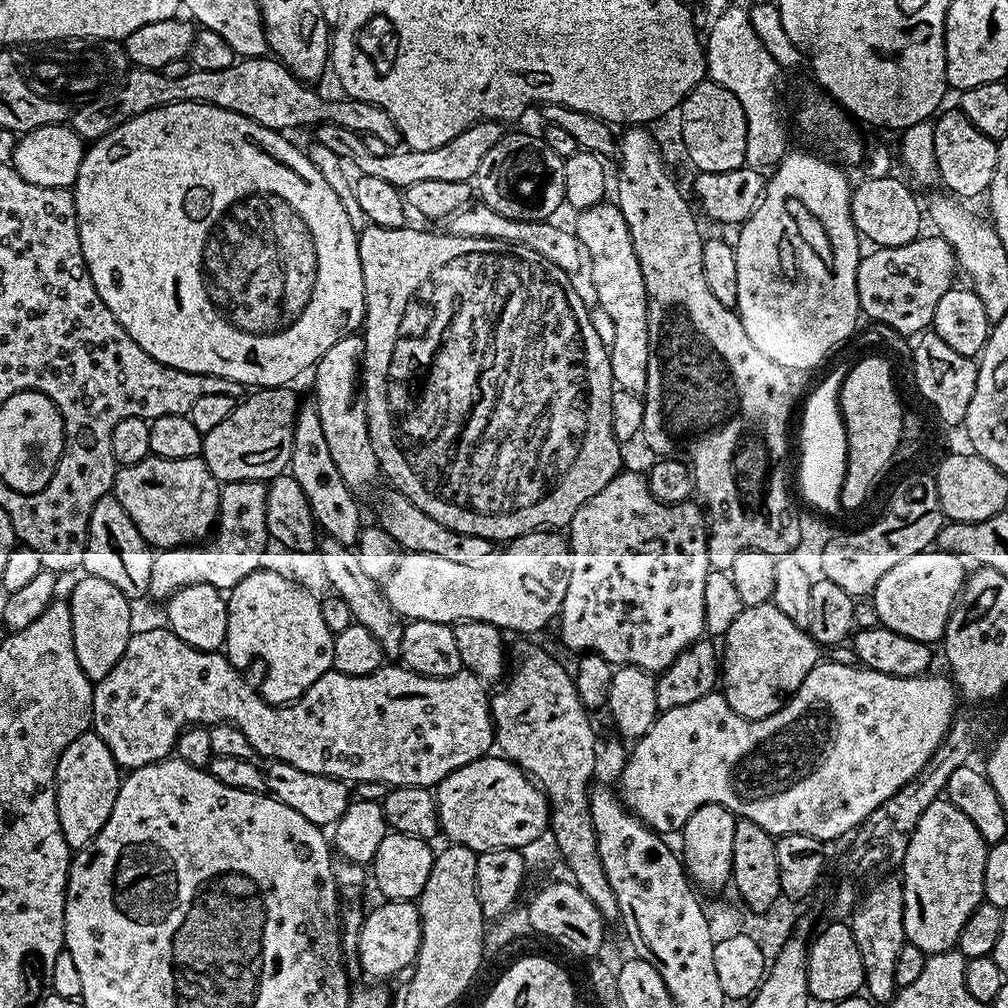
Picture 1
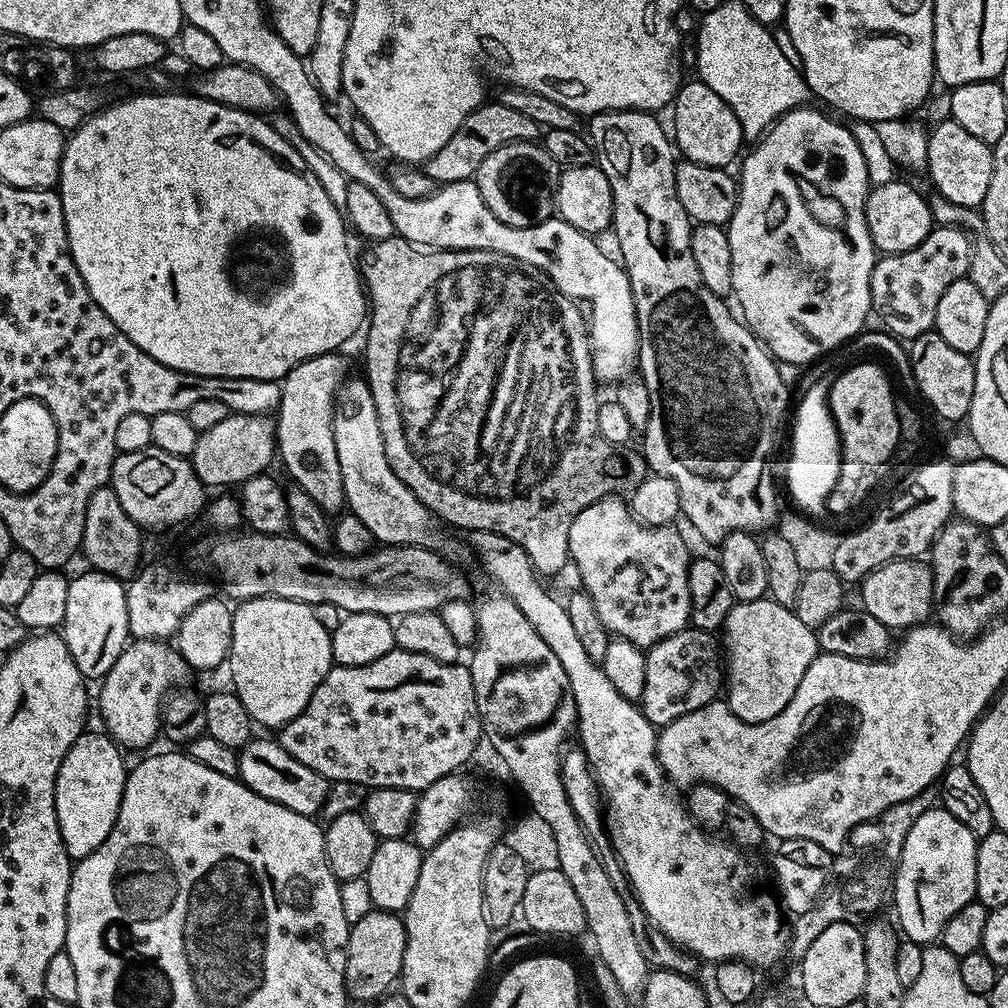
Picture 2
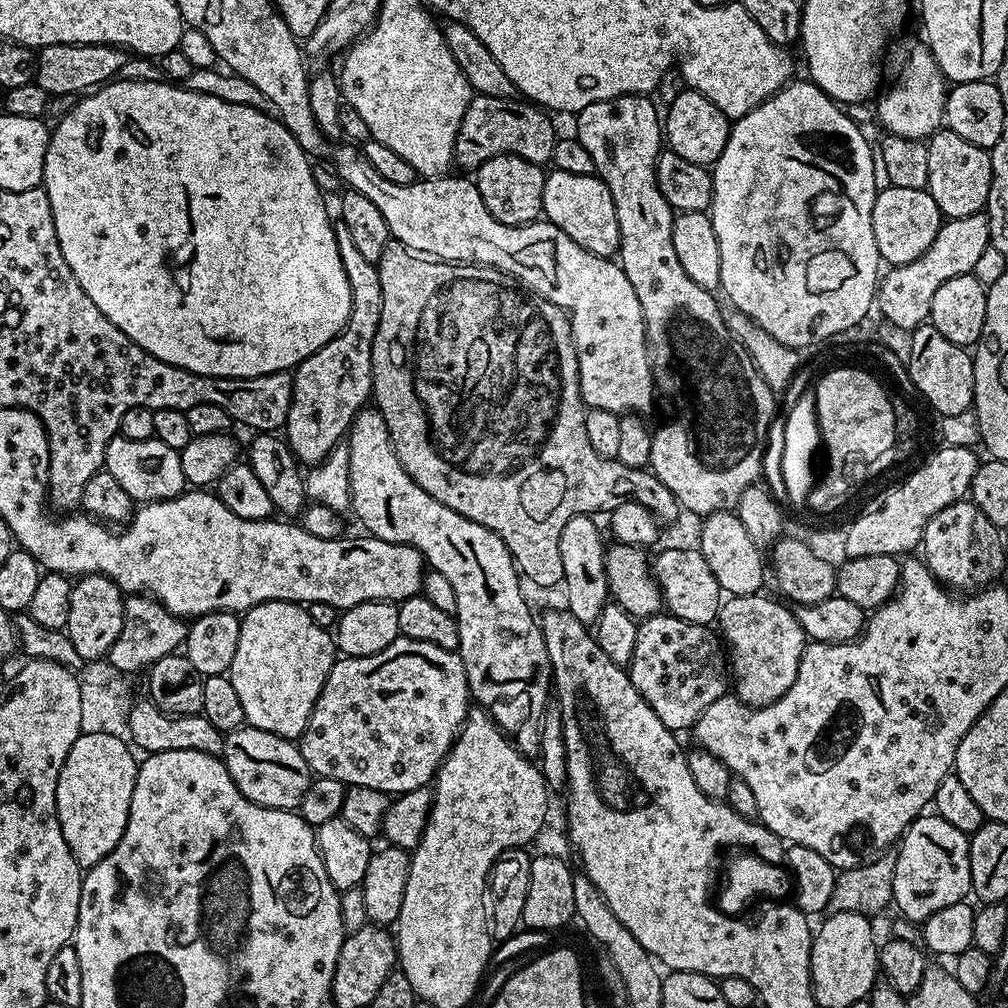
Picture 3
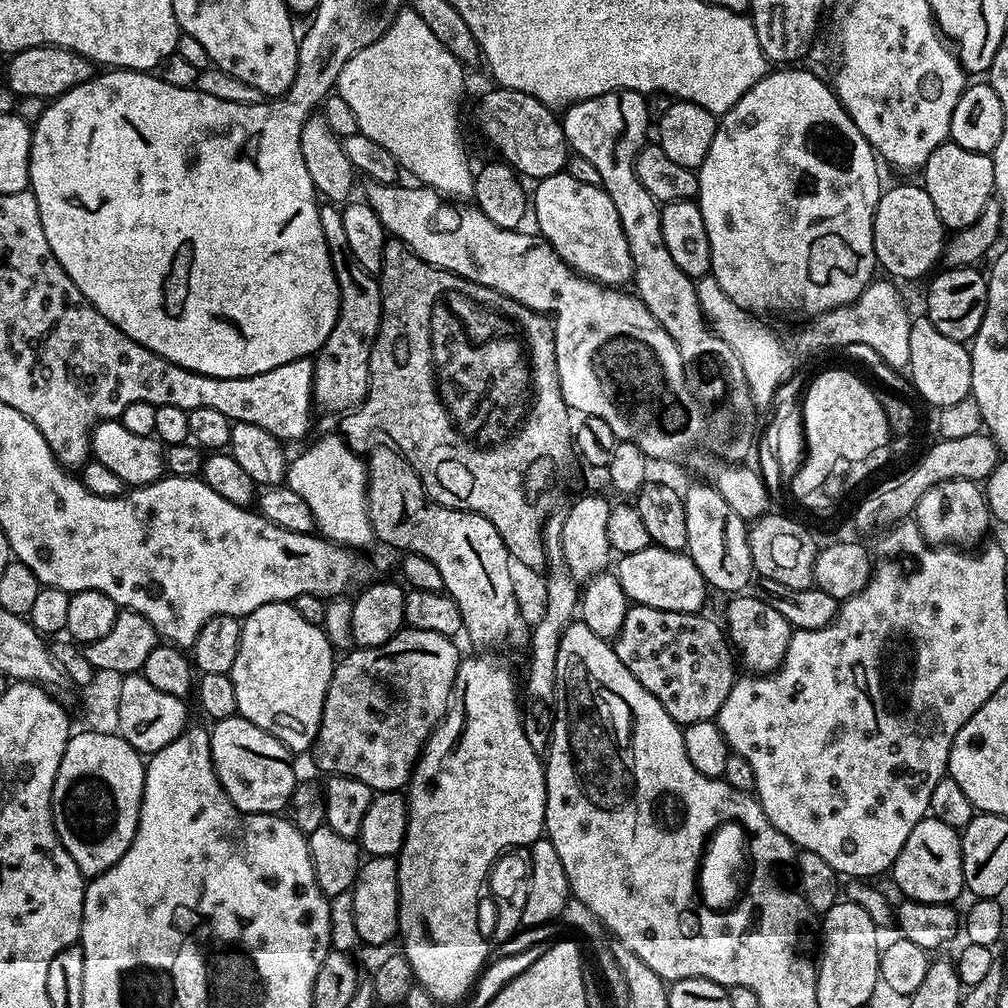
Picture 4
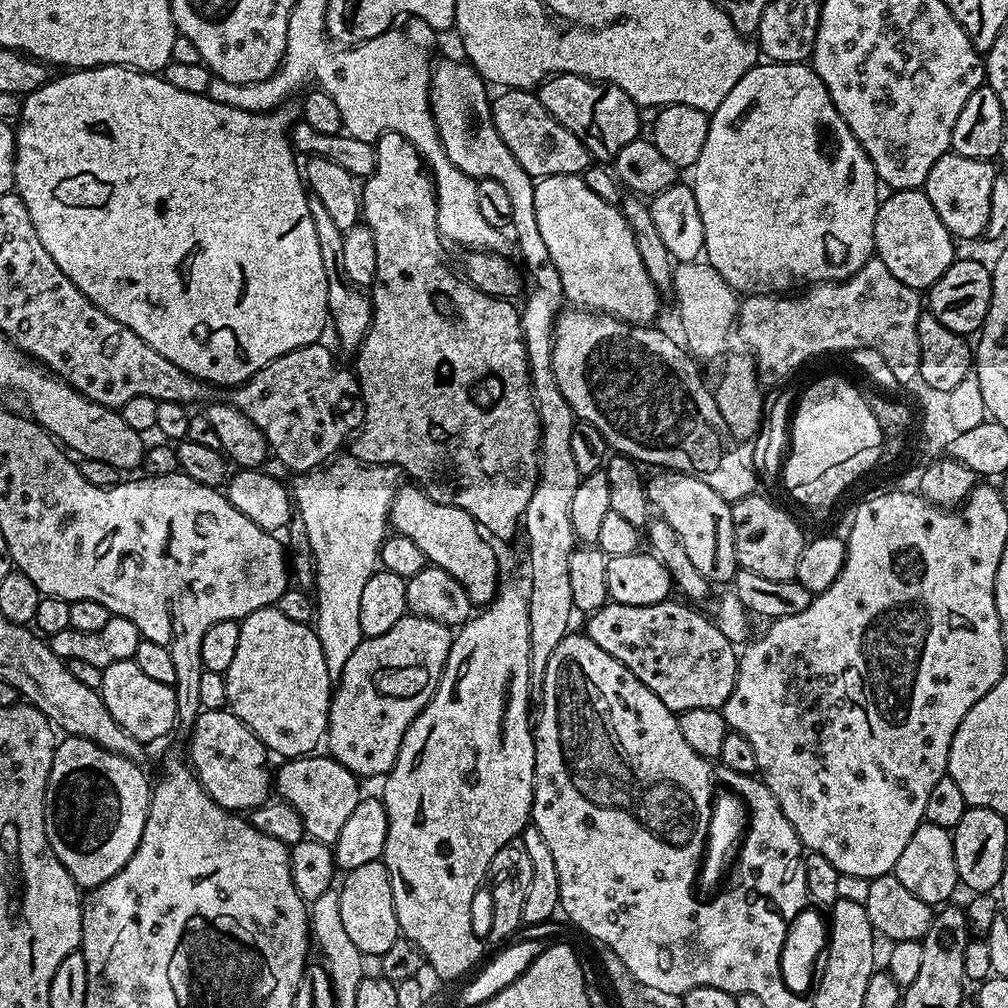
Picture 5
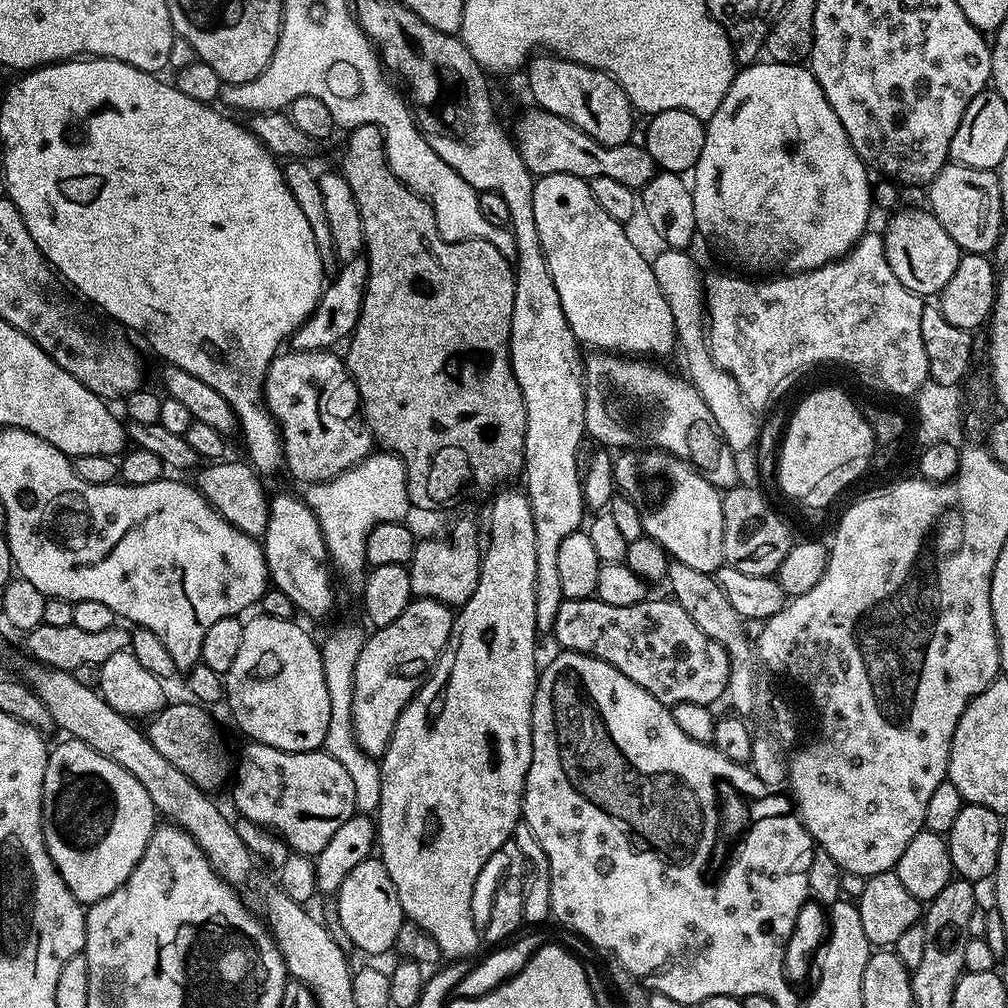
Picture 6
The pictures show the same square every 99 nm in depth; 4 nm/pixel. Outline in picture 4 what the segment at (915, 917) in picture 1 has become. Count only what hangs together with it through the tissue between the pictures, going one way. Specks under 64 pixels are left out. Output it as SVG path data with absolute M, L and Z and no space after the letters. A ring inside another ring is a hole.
M925 818L910 830L906 846L898 854L890 869L890 876L896 879L900 892L909 901L918 904L952 904L965 891L964 871L962 870L962 850L960 832L938 822Z

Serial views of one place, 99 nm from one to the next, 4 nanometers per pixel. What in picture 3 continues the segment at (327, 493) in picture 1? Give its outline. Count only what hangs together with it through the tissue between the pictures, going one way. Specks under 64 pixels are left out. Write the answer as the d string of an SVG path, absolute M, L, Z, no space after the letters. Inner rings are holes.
M337 219L334 227L338 254L342 258L342 270L346 270L346 282L350 282L350 318L346 327L333 340L326 342L326 346L322 346L313 356L303 360L294 372L286 439L297 461L304 466L321 464L328 453L345 439L348 429L352 426L352 419L369 403L372 396L372 347L374 334L378 334L378 322L382 318L382 282L379 267L373 261L362 258L362 253L355 248L354 241L350 238L350 230L344 220Z

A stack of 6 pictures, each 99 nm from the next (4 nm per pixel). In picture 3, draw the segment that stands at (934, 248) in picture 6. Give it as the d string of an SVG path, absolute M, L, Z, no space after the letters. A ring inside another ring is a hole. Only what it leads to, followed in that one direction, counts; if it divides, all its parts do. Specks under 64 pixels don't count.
M884 186L876 193L872 211L874 242L878 246L880 259L885 265L895 266L914 262L914 258L922 255L934 242L941 223L940 207L925 189Z

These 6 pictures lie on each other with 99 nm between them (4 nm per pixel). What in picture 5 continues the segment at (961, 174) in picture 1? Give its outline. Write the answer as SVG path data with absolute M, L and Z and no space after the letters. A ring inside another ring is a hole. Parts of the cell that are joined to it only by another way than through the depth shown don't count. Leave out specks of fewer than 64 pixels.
M951 147L938 155L927 171L923 185L924 193L934 202L938 218L947 226L953 237L975 237L986 218L990 202L990 190L998 183L996 165L987 156L971 156L956 152Z

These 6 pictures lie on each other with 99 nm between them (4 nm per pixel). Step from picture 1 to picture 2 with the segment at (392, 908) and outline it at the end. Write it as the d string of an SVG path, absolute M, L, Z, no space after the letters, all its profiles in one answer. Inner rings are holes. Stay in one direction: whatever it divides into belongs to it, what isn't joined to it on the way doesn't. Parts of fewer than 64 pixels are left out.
M373 910L348 929L348 953L344 985L353 1001L375 1002L389 991L392 983L401 979L408 935L403 919L394 912Z

